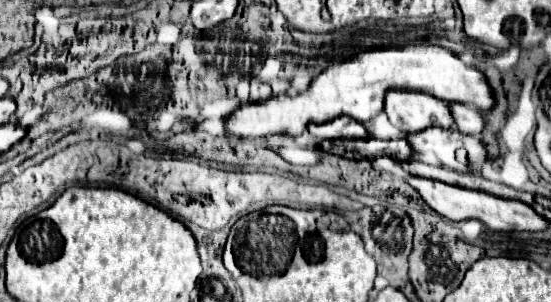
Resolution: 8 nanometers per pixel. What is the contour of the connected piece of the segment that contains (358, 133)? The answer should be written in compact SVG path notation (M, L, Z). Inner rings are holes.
M339 116L325 124L311 124L307 128L317 140L337 140L337 138L369 138L365 126L361 122L355 122L353 118Z

